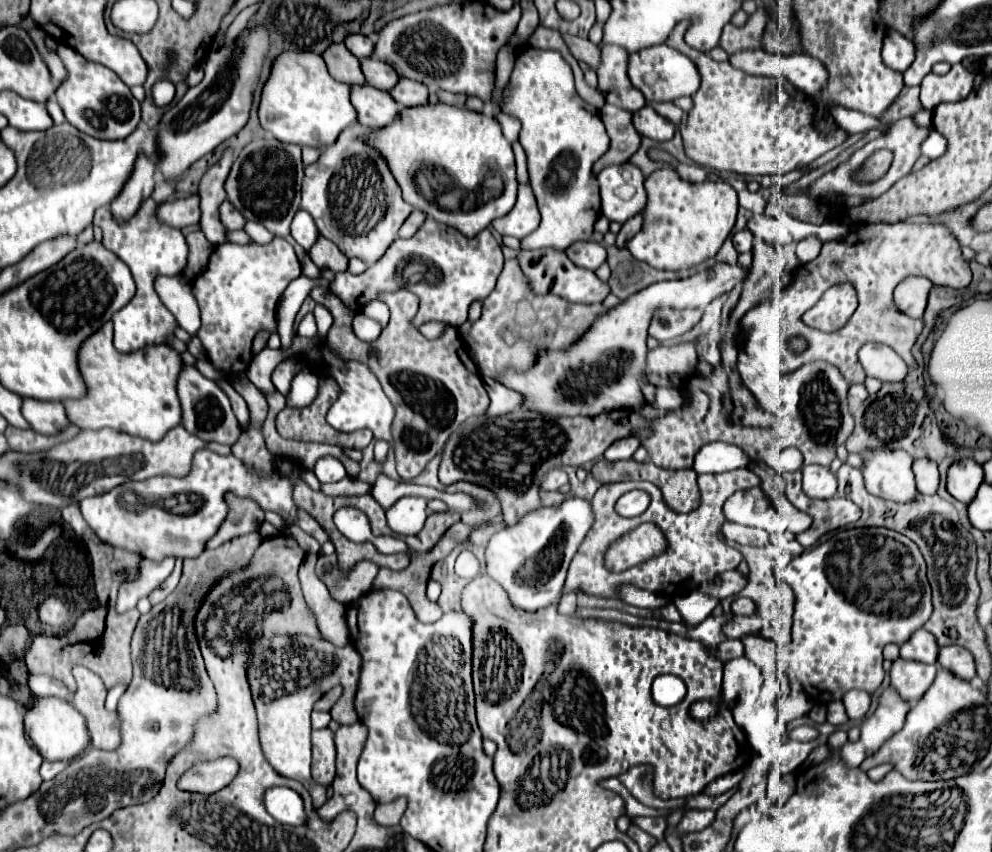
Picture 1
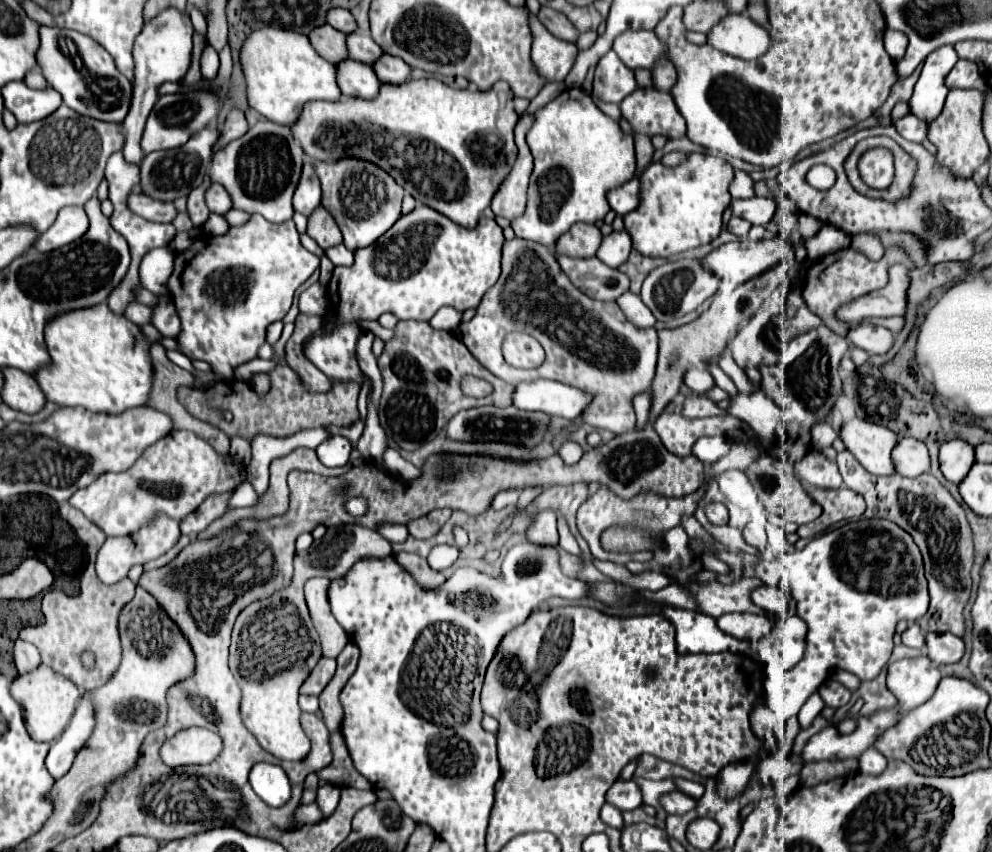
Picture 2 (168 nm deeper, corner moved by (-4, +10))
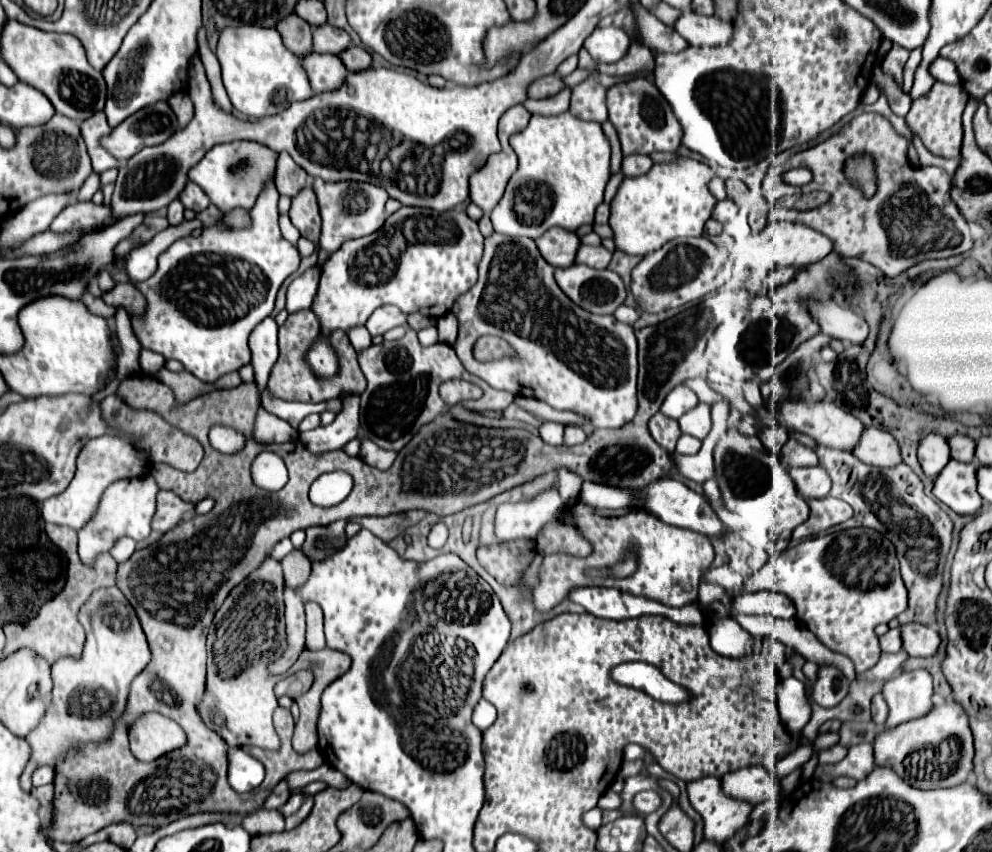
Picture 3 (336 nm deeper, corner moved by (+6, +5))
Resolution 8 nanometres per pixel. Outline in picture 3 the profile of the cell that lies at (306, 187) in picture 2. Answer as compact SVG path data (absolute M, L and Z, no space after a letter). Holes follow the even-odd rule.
M281 151L277 157L277 165L275 165L275 185L279 189L281 195L297 195L297 191L301 191L301 185L307 185L307 175L305 171L301 171L301 167L297 167L297 163L293 163L291 155Z

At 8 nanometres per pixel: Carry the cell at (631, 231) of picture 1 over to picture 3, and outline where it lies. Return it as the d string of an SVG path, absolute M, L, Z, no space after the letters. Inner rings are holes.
M581 245L575 255L575 263L589 265L593 269L605 269L609 265L609 259L611 259L611 253L603 245L599 245L599 247Z

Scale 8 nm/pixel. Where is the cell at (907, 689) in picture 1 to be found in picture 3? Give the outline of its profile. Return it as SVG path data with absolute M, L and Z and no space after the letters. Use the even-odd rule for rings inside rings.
M923 669L903 671L885 683L883 697L889 707L889 717L885 721L889 729L925 717L933 709L931 675Z

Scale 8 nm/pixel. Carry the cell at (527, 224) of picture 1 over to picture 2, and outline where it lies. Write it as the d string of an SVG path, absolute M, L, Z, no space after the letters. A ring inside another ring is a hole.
M533 116L519 118L515 128L515 142L519 148L515 170L511 170L507 182L503 182L499 194L495 194L491 202L491 210L495 212L495 216L503 216L507 220L519 218L527 206L527 188L529 188L529 176L533 172L533 156L525 142L525 134L531 128L531 122Z

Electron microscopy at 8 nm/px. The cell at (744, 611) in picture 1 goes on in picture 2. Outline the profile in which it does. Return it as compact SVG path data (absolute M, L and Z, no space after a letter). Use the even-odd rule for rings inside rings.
M759 586L751 592L751 600L755 606L763 608L769 614L779 616L781 620L785 620L787 616L787 598L779 588L771 588L771 586Z

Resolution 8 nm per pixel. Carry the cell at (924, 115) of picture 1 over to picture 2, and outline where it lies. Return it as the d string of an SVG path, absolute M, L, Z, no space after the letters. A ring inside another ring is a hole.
M941 46L939 50L931 52L923 64L919 82L915 84L915 92L909 100L909 112L925 122L933 122L935 114L941 114L947 86L945 76L955 66L959 58L955 56L955 50L949 46Z

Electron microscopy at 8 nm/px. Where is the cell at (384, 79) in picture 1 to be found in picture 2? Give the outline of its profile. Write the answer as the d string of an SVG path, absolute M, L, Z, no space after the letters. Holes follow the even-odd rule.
M361 32L347 36L347 48L349 48L351 60L357 60L357 62L363 62L369 66L373 66L383 56L383 50L373 42L373 38L365 36Z

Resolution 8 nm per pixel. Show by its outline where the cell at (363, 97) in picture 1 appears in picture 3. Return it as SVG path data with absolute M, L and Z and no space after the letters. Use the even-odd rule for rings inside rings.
M307 53L301 57L301 65L309 77L309 85L313 93L323 93L323 91L335 91L341 87L347 71L345 65L337 55L325 55L325 53Z

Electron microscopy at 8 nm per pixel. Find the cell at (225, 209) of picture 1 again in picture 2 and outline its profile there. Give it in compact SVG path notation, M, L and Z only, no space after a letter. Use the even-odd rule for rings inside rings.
M211 184L211 190L207 190L207 206L215 214L227 214L233 208L233 202L221 184Z

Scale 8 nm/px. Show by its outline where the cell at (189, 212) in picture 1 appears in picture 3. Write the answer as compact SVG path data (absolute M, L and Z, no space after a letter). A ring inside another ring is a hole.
M73 201L69 207L65 207L51 223L51 231L65 233L71 229L95 229L103 225L113 225L115 221L109 219L109 207L107 205L95 205L93 201Z

